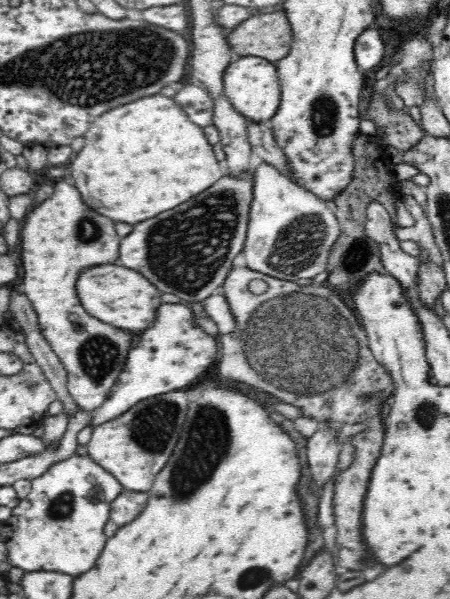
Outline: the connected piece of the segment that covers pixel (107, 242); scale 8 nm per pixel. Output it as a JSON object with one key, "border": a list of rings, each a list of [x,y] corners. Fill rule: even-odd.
{"border":[[[65,180],[55,182],[51,198],[48,198],[27,214],[21,222],[21,258],[23,259],[23,284],[19,287],[31,301],[39,321],[39,330],[51,345],[55,355],[61,360],[67,371],[67,388],[69,394],[83,411],[89,412],[99,408],[107,398],[107,392],[113,388],[119,373],[125,367],[129,349],[134,346],[137,332],[117,329],[111,324],[95,320],[81,304],[75,288],[79,272],[89,266],[111,264],[119,256],[119,234],[115,232],[113,220],[95,214],[81,198],[79,190]]]}

